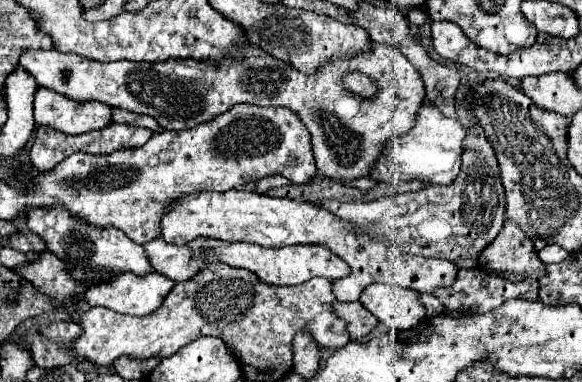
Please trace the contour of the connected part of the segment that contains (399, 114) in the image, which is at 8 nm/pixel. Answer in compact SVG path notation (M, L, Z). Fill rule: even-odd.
M371 42L371 48L359 54L345 56L349 60L339 58L329 58L319 66L315 74L303 74L295 68L291 68L285 62L279 62L271 54L247 44L245 46L245 60L233 60L233 62L223 62L223 64L211 64L211 62L197 62L197 60L169 60L169 62L159 62L159 64L145 64L145 62L129 62L129 60L119 60L119 62L95 62L77 54L63 54L55 48L51 50L25 50L19 58L17 66L23 66L27 70L37 86L51 88L75 102L89 102L97 100L103 104L109 104L113 108L123 108L123 110L133 110L137 114L149 114L153 116L163 130L185 130L199 126L217 114L223 114L229 110L233 104L239 102L249 102L249 104L259 104L259 106L287 106L293 112L301 116L305 126L309 128L313 136L313 152L315 152L315 162L317 162L317 172L327 178L335 180L355 180L369 176L373 162L381 158L383 146L391 142L395 136L403 136L411 130L415 124L417 112L425 102L425 86L419 70L401 54L399 48L387 44L387 42ZM345 64L353 64L353 70L361 70L367 76L375 78L379 86L377 98L363 100L359 96L349 94L339 86L339 78L345 74Z

